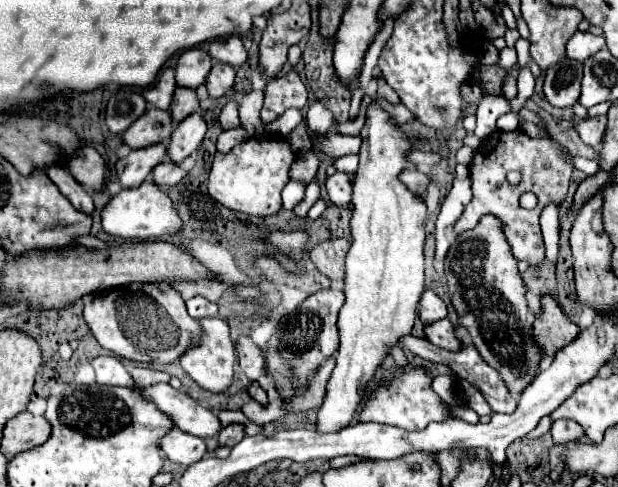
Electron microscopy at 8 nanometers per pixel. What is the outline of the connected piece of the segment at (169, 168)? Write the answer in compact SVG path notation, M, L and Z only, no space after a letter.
M165 161L165 163L159 163L155 169L153 169L153 179L155 183L159 183L161 187L173 187L177 185L187 173L181 169L179 163L173 163L173 161Z

